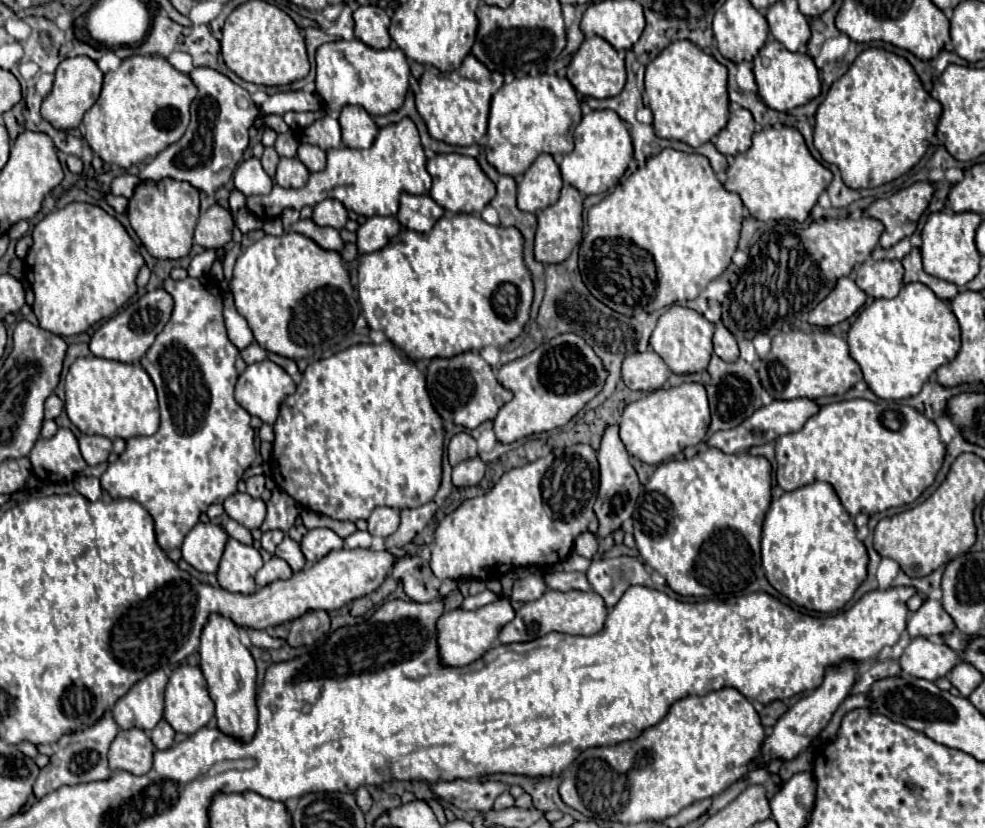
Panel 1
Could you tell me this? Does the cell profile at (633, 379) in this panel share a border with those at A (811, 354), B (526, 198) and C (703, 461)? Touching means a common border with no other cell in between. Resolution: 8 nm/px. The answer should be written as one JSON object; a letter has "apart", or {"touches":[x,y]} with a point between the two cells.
{"A":"apart","B":"apart","C":"apart"}

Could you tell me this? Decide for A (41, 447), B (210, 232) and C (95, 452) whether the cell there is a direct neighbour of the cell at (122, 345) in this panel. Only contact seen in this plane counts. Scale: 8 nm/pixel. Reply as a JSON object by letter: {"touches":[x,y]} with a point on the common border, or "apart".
{"A":"apart","B":"apart","C":"apart"}

